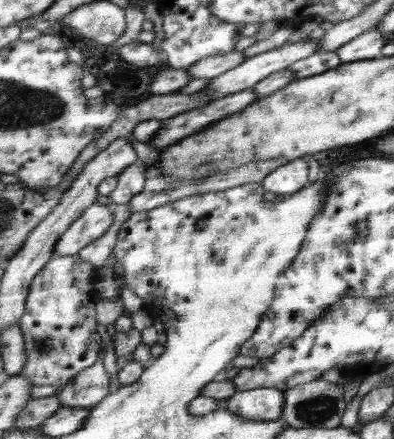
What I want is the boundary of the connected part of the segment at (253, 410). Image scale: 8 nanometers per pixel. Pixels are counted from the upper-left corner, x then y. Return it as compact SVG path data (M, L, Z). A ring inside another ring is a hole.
M255 388L236 391L218 407L237 417L255 421L275 421L281 418L284 406L284 391L275 388Z

